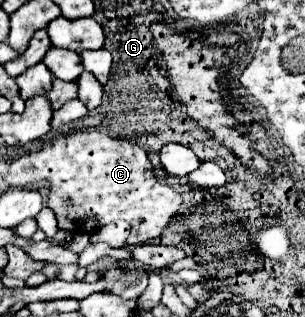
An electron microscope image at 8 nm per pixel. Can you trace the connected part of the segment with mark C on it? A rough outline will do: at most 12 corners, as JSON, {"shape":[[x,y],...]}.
{"shape":[[97,130],[35,154],[61,230],[127,220],[159,238],[181,194],[147,152]]}

